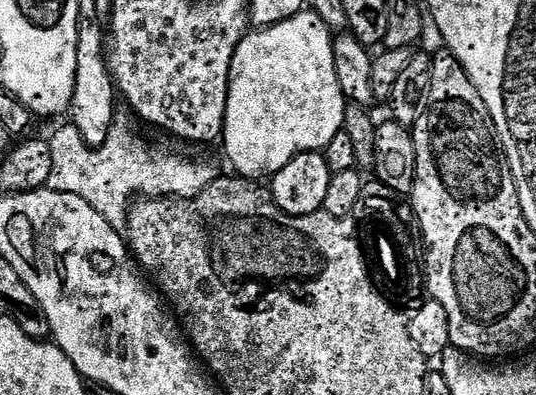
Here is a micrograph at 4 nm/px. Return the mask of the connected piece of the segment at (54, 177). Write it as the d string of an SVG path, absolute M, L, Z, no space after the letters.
M116 116L113 127L109 131L109 139L101 143L101 147L91 149L81 139L81 131L70 123L64 123L55 134L49 137L53 151L53 171L47 180L47 188L61 191L69 195L77 195L96 209L114 229L123 231L127 227L127 210L131 202L140 195L143 197L196 197L214 183L217 170L207 161L194 161L191 157L182 157L179 153L162 153L159 149L150 149L141 138L135 134L135 129L123 118Z

